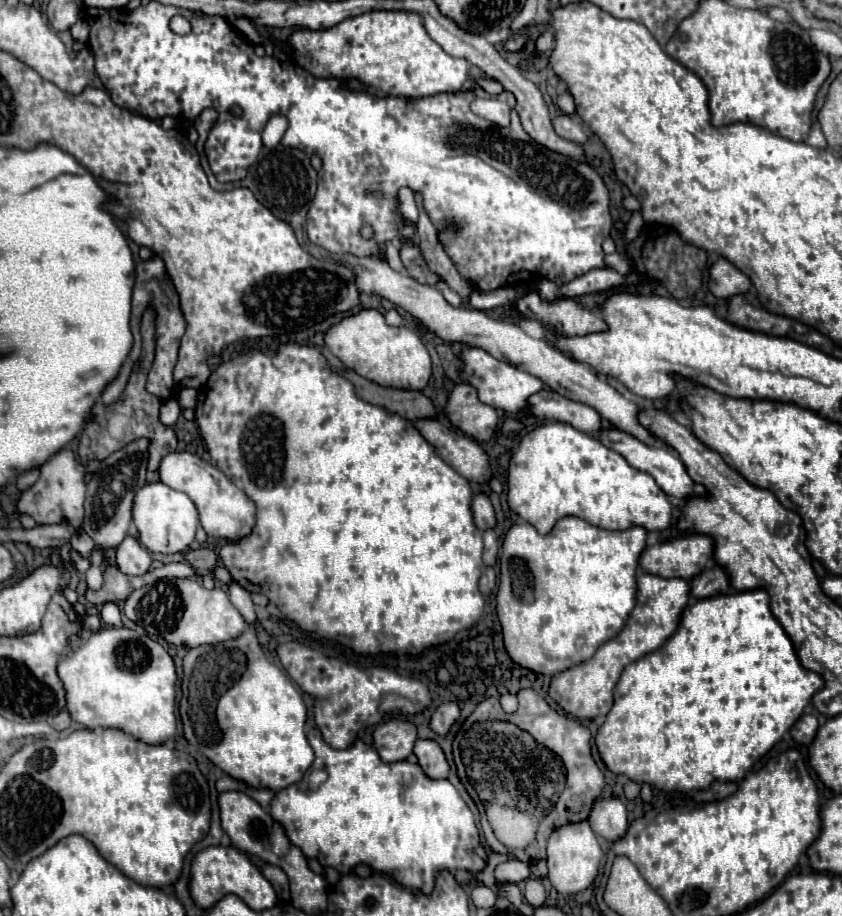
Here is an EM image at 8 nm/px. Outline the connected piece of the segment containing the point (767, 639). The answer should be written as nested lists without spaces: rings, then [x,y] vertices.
[[[750,590],[750,592],[736,592],[728,596],[714,596],[712,600],[696,600],[682,612],[682,618],[678,622],[676,632],[654,652],[634,660],[624,668],[624,674],[620,676],[616,688],[614,688],[614,704],[606,716],[606,722],[598,728],[598,734],[594,738],[598,754],[606,768],[614,774],[624,774],[634,782],[646,782],[654,788],[664,791],[702,790],[708,788],[714,780],[730,780],[740,782],[744,776],[744,770],[752,766],[754,760],[766,755],[771,748],[784,736],[784,732],[800,718],[804,706],[810,702],[812,694],[824,686],[824,680],[798,662],[792,642],[778,624],[778,620],[770,612],[770,598],[764,590]]]

